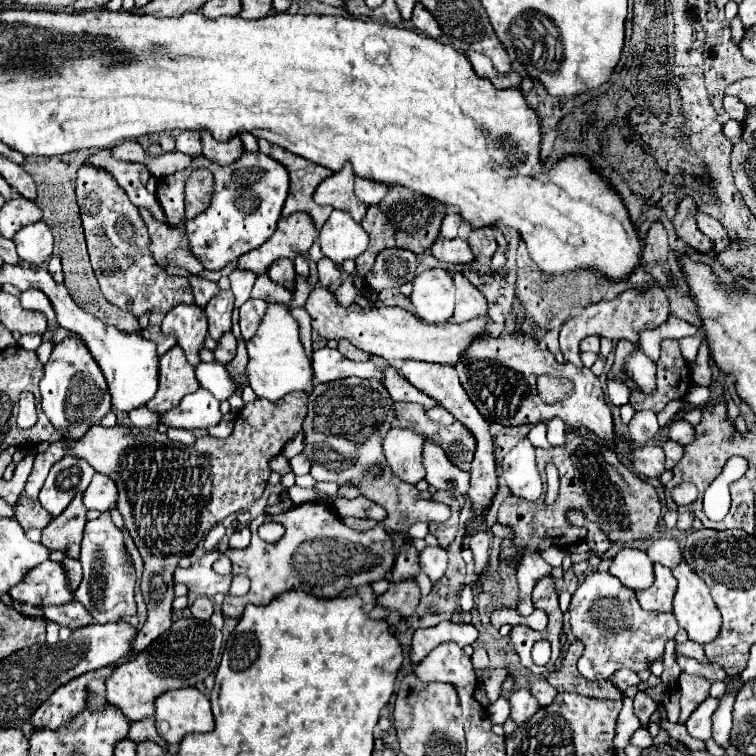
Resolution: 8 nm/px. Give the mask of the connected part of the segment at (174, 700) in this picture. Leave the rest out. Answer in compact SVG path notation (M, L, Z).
M194 687L166 691L156 699L156 729L170 743L178 745L188 733L214 729L210 701Z

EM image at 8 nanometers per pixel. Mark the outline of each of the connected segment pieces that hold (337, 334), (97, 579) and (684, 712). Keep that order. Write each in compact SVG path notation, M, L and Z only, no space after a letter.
M320 283L314 285L310 291L304 309L312 317L312 329L320 333L324 339L348 339L354 347L360 347L362 351L370 353L372 357L378 355L386 359L388 363L398 359L414 359L414 361L426 361L426 363L446 363L456 365L458 357L464 353L464 349L478 337L482 331L486 331L486 317L476 317L466 323L424 323L414 313L400 309L400 307L340 307L334 293L328 287L322 287Z
M104 511L96 521L86 523L80 563L84 569L84 579L76 591L76 601L80 601L88 609L88 613L96 619L96 623L120 621L124 615L136 613L134 567L128 561L122 531L112 523L110 511Z
M682 673L678 677L676 689L680 693L680 723L686 723L686 719L692 715L692 711L708 697L710 681L704 677L694 677Z

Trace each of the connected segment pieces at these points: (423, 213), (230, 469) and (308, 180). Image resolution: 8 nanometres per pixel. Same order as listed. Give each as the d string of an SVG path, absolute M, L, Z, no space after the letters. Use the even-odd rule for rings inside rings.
M390 185L384 201L380 201L380 205L370 205L366 217L362 219L362 227L370 235L370 245L360 257L356 257L356 273L360 277L366 277L374 265L376 255L384 249L400 247L416 255L424 255L424 251L436 241L446 211L446 205L440 205L440 201L432 201L432 197L412 193L410 189L400 189L400 185Z
M288 393L288 397L282 397L278 403L272 403L268 399L256 399L244 405L242 415L234 423L234 433L230 437L226 439L216 439L210 435L198 437L192 447L176 443L156 429L142 429L138 435L134 435L128 427L120 425L114 427L92 425L92 429L88 429L88 433L84 433L80 441L68 445L68 449L76 457L88 461L98 473L108 475L116 483L120 493L116 509L124 517L124 525L128 527L144 559L142 595L148 603L148 621L134 641L134 657L142 653L160 633L164 633L172 625L170 621L174 601L172 573L178 567L178 561L196 549L196 545L204 539L208 529L212 529L216 523L220 523L224 517L232 513L248 509L252 501L260 499L270 477L268 461L276 457L284 449L286 441L290 441L302 429L306 405L308 405L306 393Z
M260 141L260 151L270 155L272 159L280 159L280 163L288 169L290 189L288 189L288 197L286 197L282 215L288 217L290 213L304 211L314 219L316 229L322 229L328 215L332 213L332 207L316 205L312 195L314 195L316 187L320 185L320 181L330 177L332 171L324 169L322 165L316 165L312 161L304 161L302 157L296 157L294 153L288 153L286 149L282 149L278 145L266 145L264 141Z

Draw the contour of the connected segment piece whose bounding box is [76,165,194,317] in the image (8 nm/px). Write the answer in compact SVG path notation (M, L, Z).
M82 165L76 179L76 199L82 213L90 263L100 289L110 303L118 305L120 309L128 309L136 317L144 315L146 311L168 313L180 303L194 303L188 279L176 275L168 277L164 267L156 267L156 261L148 249L148 231L138 207L128 201L124 189L116 185L116 179L106 169Z

